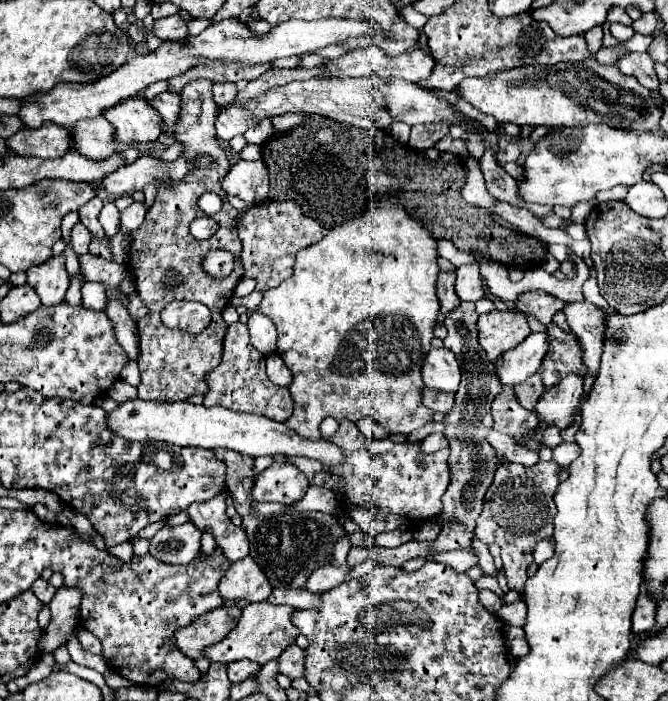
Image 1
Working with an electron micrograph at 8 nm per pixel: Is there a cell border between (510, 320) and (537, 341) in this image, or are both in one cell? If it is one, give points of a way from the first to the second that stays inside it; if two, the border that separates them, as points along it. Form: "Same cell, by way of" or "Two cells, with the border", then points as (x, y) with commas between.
Two cells, with the border (495, 363), (495, 361), (499, 360), (499, 357), (505, 356), (508, 350), (521, 344), (531, 332)

